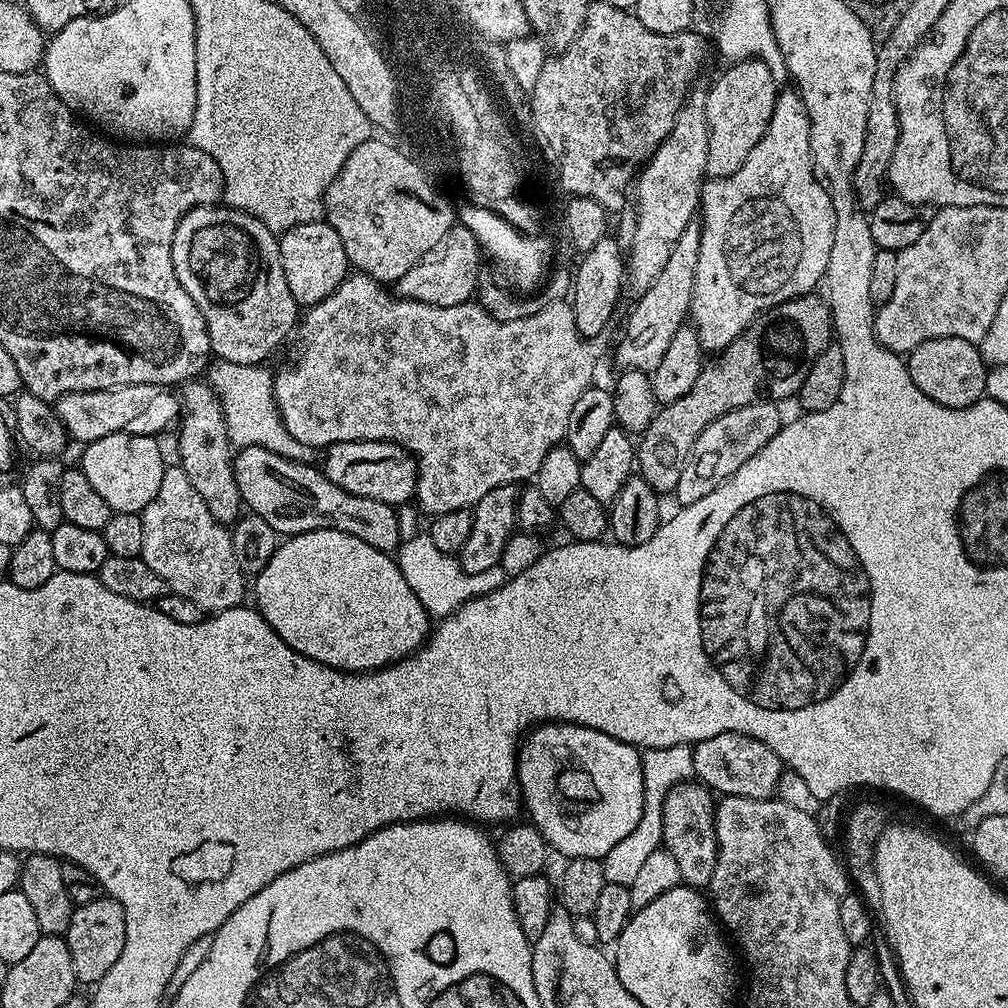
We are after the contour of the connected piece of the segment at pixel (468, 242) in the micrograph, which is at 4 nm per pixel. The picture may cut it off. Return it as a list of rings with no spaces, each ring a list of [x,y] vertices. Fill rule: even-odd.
[[[459,222],[453,223],[452,229],[421,258],[402,278],[396,281],[394,292],[405,300],[426,302],[430,306],[458,306],[469,303],[476,295],[476,286],[482,279],[480,273],[482,249],[474,234]]]

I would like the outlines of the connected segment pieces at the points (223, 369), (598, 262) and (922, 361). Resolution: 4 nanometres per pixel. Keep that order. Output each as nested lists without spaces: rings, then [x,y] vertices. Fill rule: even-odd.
[[[213,359],[206,369],[207,383],[212,385],[224,411],[224,421],[228,431],[228,441],[237,449],[249,448],[257,444],[259,448],[270,450],[282,458],[311,461],[314,449],[298,442],[294,434],[286,430],[280,422],[280,411],[276,408],[276,399],[272,386],[273,369],[264,364],[239,364]]]
[[[606,234],[589,252],[583,253],[581,260],[584,261],[574,268],[574,295],[570,303],[576,329],[585,338],[596,338],[611,322],[616,303],[620,300],[620,291],[626,288],[626,256],[623,251],[620,253],[620,248],[621,241],[615,235]]]
[[[930,338],[930,342],[922,342],[922,346],[907,353],[906,363],[914,386],[942,406],[965,408],[985,399],[989,365],[979,347],[962,338]]]

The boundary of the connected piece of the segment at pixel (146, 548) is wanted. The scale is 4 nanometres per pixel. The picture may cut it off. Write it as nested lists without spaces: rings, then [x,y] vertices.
[[[179,466],[165,467],[158,492],[140,512],[142,518],[142,550],[140,556],[166,582],[173,596],[190,598],[205,613],[215,614],[245,603],[246,575],[234,556],[231,531],[219,524],[206,510],[202,494],[194,490],[190,478]]]

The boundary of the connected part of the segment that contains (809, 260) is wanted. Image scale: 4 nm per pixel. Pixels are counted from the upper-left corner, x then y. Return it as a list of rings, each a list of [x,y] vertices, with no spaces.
[[[795,90],[777,91],[774,102],[774,114],[770,114],[770,122],[766,126],[766,134],[758,138],[758,146],[746,154],[746,162],[734,170],[734,174],[729,176],[714,176],[705,179],[704,187],[700,190],[699,215],[702,217],[700,224],[700,245],[698,246],[698,270],[694,270],[694,294],[690,298],[691,327],[696,329],[698,342],[704,347],[705,353],[716,354],[721,348],[725,348],[750,322],[755,316],[760,316],[768,308],[775,308],[777,304],[784,304],[787,300],[793,300],[799,296],[809,295],[812,288],[821,283],[824,279],[824,271],[830,262],[830,246],[834,246],[834,226],[836,225],[836,208],[830,202],[830,194],[814,178],[812,169],[812,155],[810,154],[810,138],[808,137],[808,115],[806,106],[802,102],[800,93]]]

